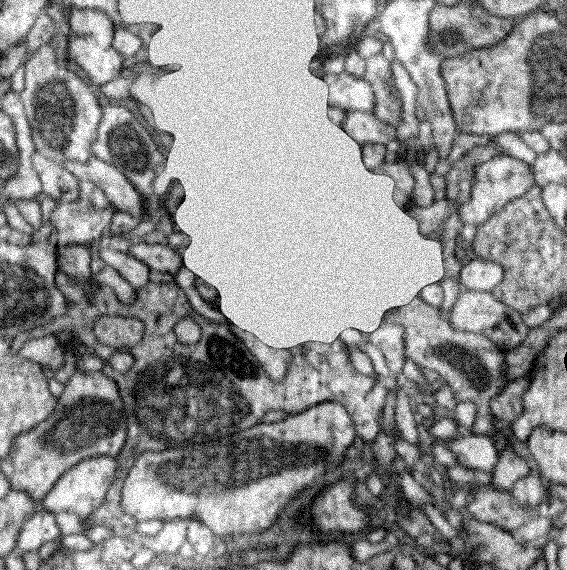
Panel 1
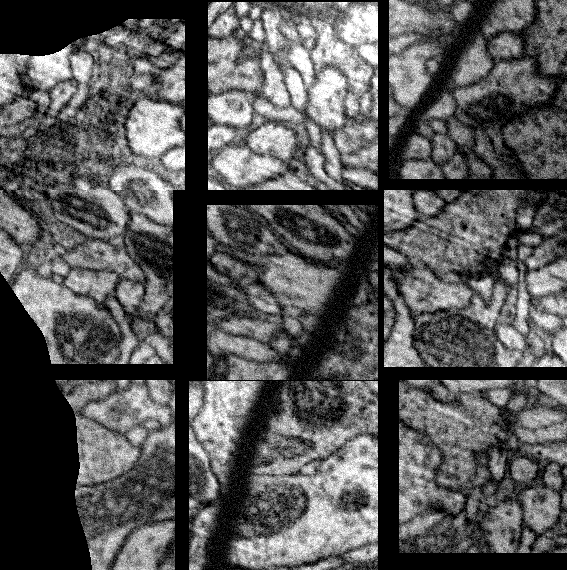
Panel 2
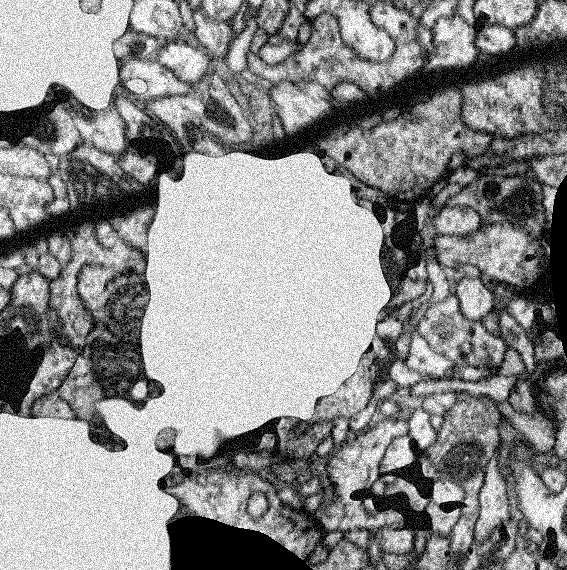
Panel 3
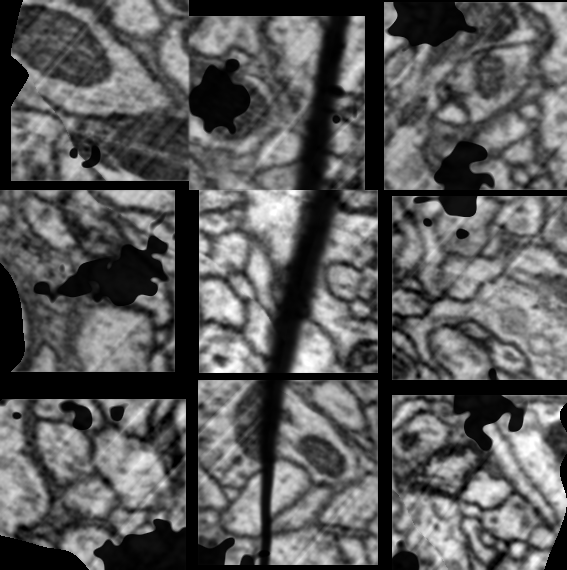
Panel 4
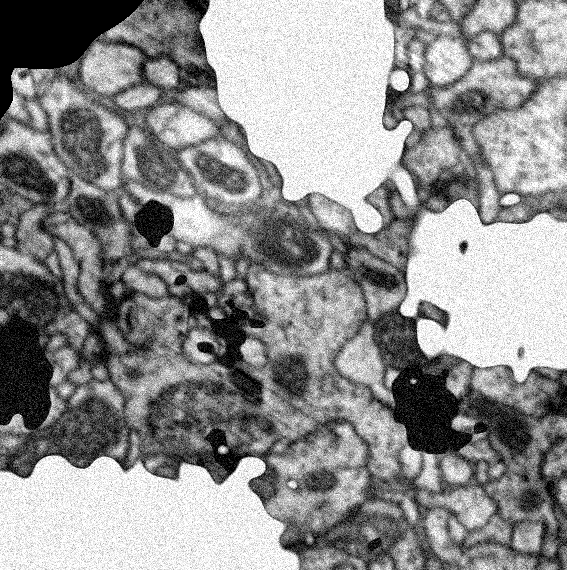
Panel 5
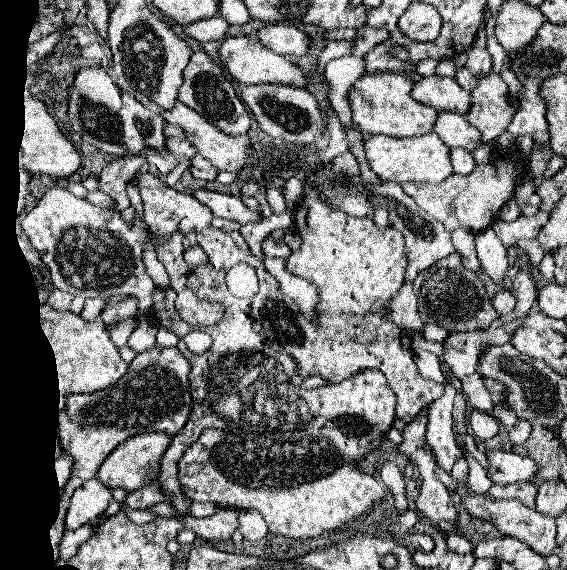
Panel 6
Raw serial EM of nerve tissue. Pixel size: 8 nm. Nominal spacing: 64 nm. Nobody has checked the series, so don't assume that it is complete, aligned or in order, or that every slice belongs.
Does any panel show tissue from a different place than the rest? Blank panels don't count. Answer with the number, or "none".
4

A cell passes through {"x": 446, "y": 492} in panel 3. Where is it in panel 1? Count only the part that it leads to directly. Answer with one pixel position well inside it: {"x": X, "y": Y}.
{"x": 512, "y": 467}

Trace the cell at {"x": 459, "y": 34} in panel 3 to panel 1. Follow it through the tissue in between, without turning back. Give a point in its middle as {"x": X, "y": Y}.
{"x": 405, "y": 20}

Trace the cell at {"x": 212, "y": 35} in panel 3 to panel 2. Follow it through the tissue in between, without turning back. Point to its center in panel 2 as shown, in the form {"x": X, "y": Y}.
{"x": 274, "y": 90}

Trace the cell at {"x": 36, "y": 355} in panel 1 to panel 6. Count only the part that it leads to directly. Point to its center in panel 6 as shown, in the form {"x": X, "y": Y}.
{"x": 129, "y": 307}

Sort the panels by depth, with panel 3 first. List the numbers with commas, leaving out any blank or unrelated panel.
3, 2, 5, 6, 1

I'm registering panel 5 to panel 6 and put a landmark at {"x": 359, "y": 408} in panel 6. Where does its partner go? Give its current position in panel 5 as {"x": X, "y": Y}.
{"x": 329, "y": 462}

